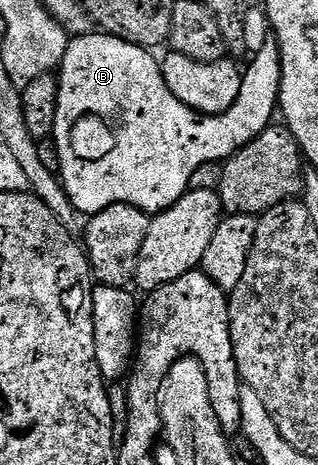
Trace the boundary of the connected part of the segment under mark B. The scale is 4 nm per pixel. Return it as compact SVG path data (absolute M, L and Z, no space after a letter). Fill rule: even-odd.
M99 30L92 31L85 36L76 36L67 45L63 63L57 69L59 97L57 98L57 118L53 139L59 151L58 175L61 177L63 189L67 191L67 196L71 200L72 206L75 207L76 213L94 214L105 210L111 204L128 204L148 214L164 212L166 208L177 203L192 187L191 179L198 174L199 168L205 167L206 164L217 163L216 165L218 165L220 162L227 161L238 148L244 148L246 144L253 142L253 138L257 138L257 134L272 127L274 120L271 119L277 116L279 87L281 86L281 54L278 50L264 50L258 53L257 58L252 59L255 61L243 72L243 85L237 94L237 102L233 102L233 106L229 106L229 110L225 110L220 116L200 115L189 106L185 106L185 102L178 100L173 94L173 90L169 90L169 86L165 82L162 63L151 56L154 55L148 49L125 42L116 36L108 36Z

